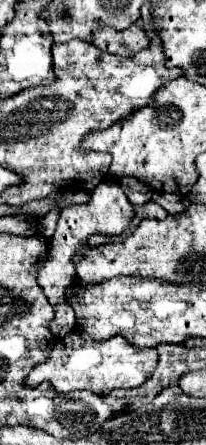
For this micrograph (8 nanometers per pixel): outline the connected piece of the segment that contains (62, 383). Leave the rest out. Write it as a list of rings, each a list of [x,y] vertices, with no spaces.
[[[77,329],[61,339],[65,341],[57,341],[57,345],[51,351],[51,357],[29,373],[25,385],[37,387],[41,383],[51,383],[53,389],[57,389],[59,393],[87,389],[97,395],[107,395],[113,389],[133,389],[143,385],[157,365],[155,349],[139,351],[121,335],[109,337],[105,341],[95,341],[93,337],[89,337],[89,333]]]

